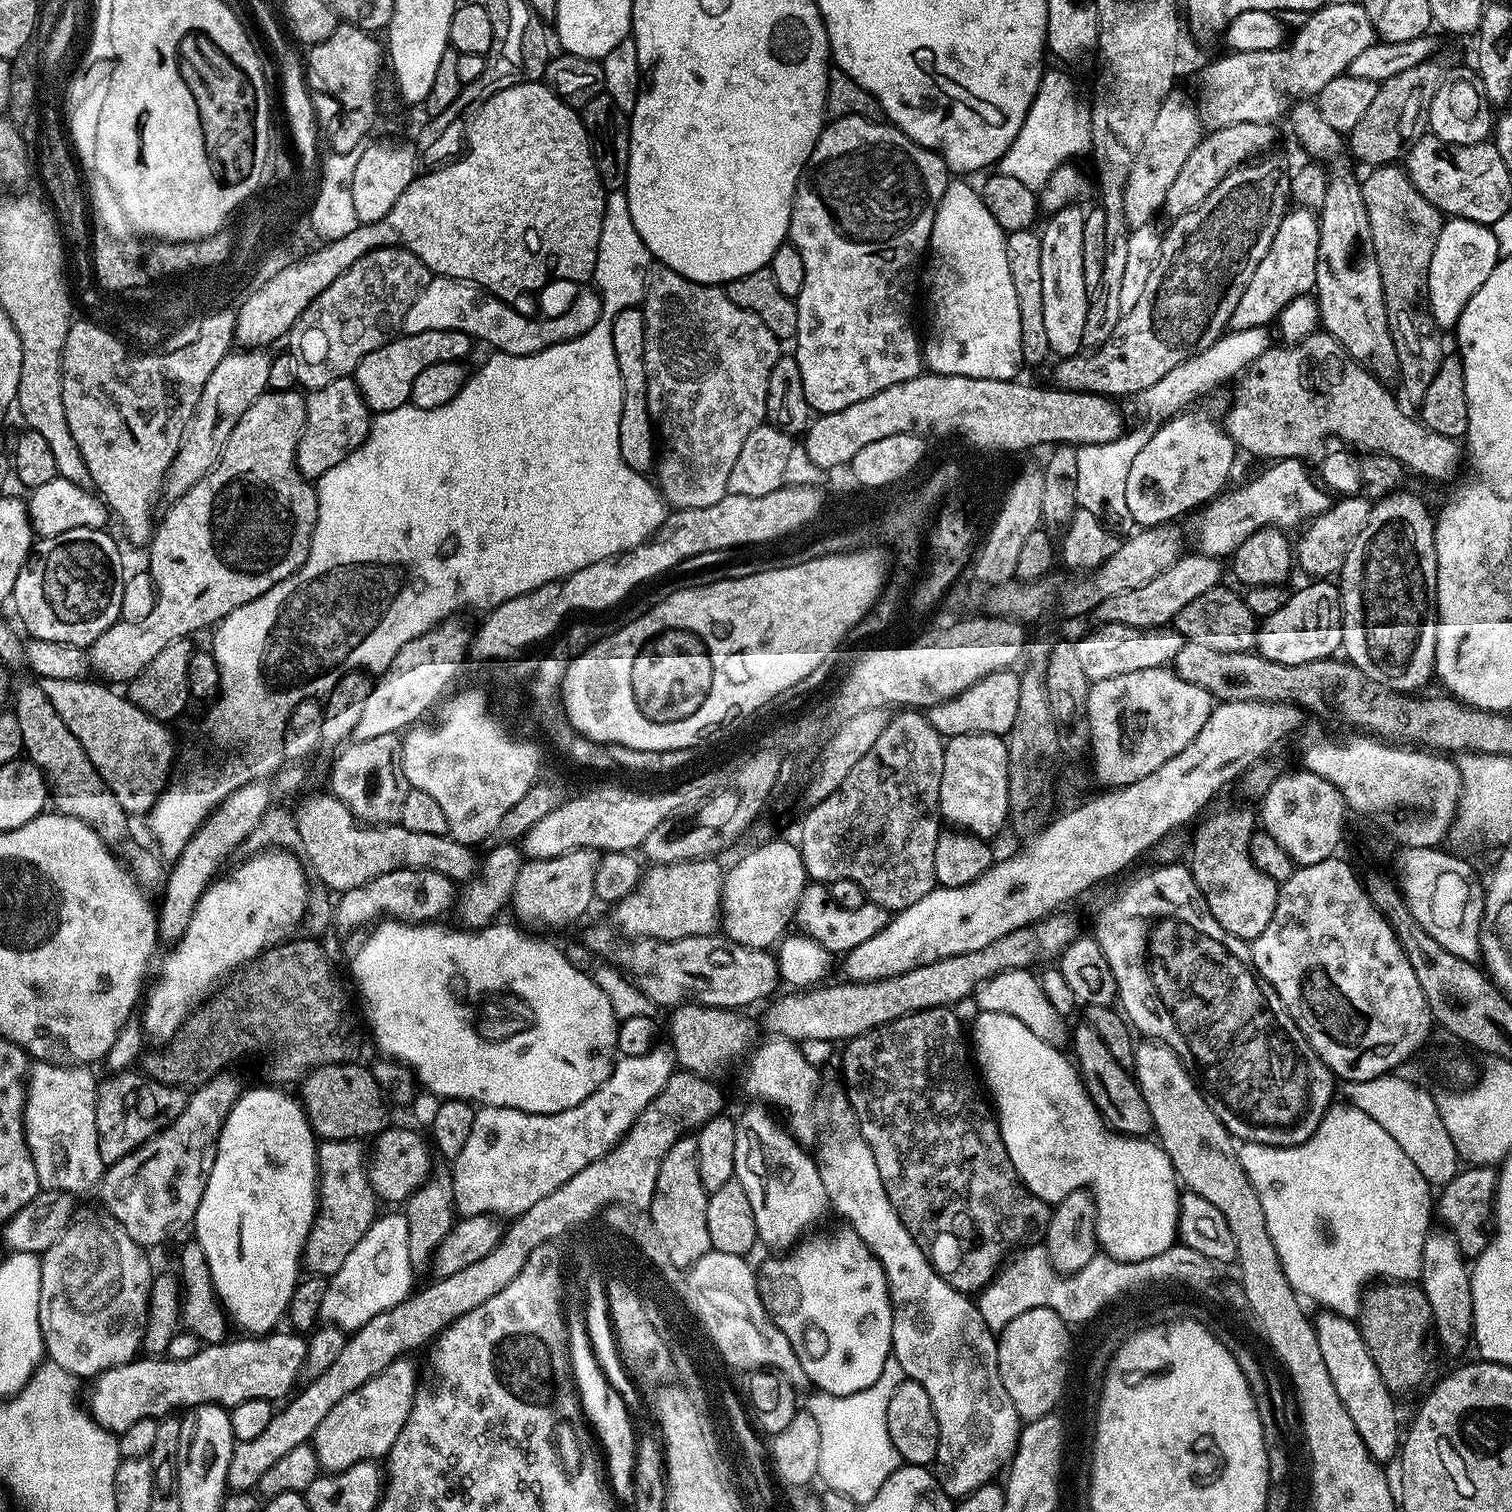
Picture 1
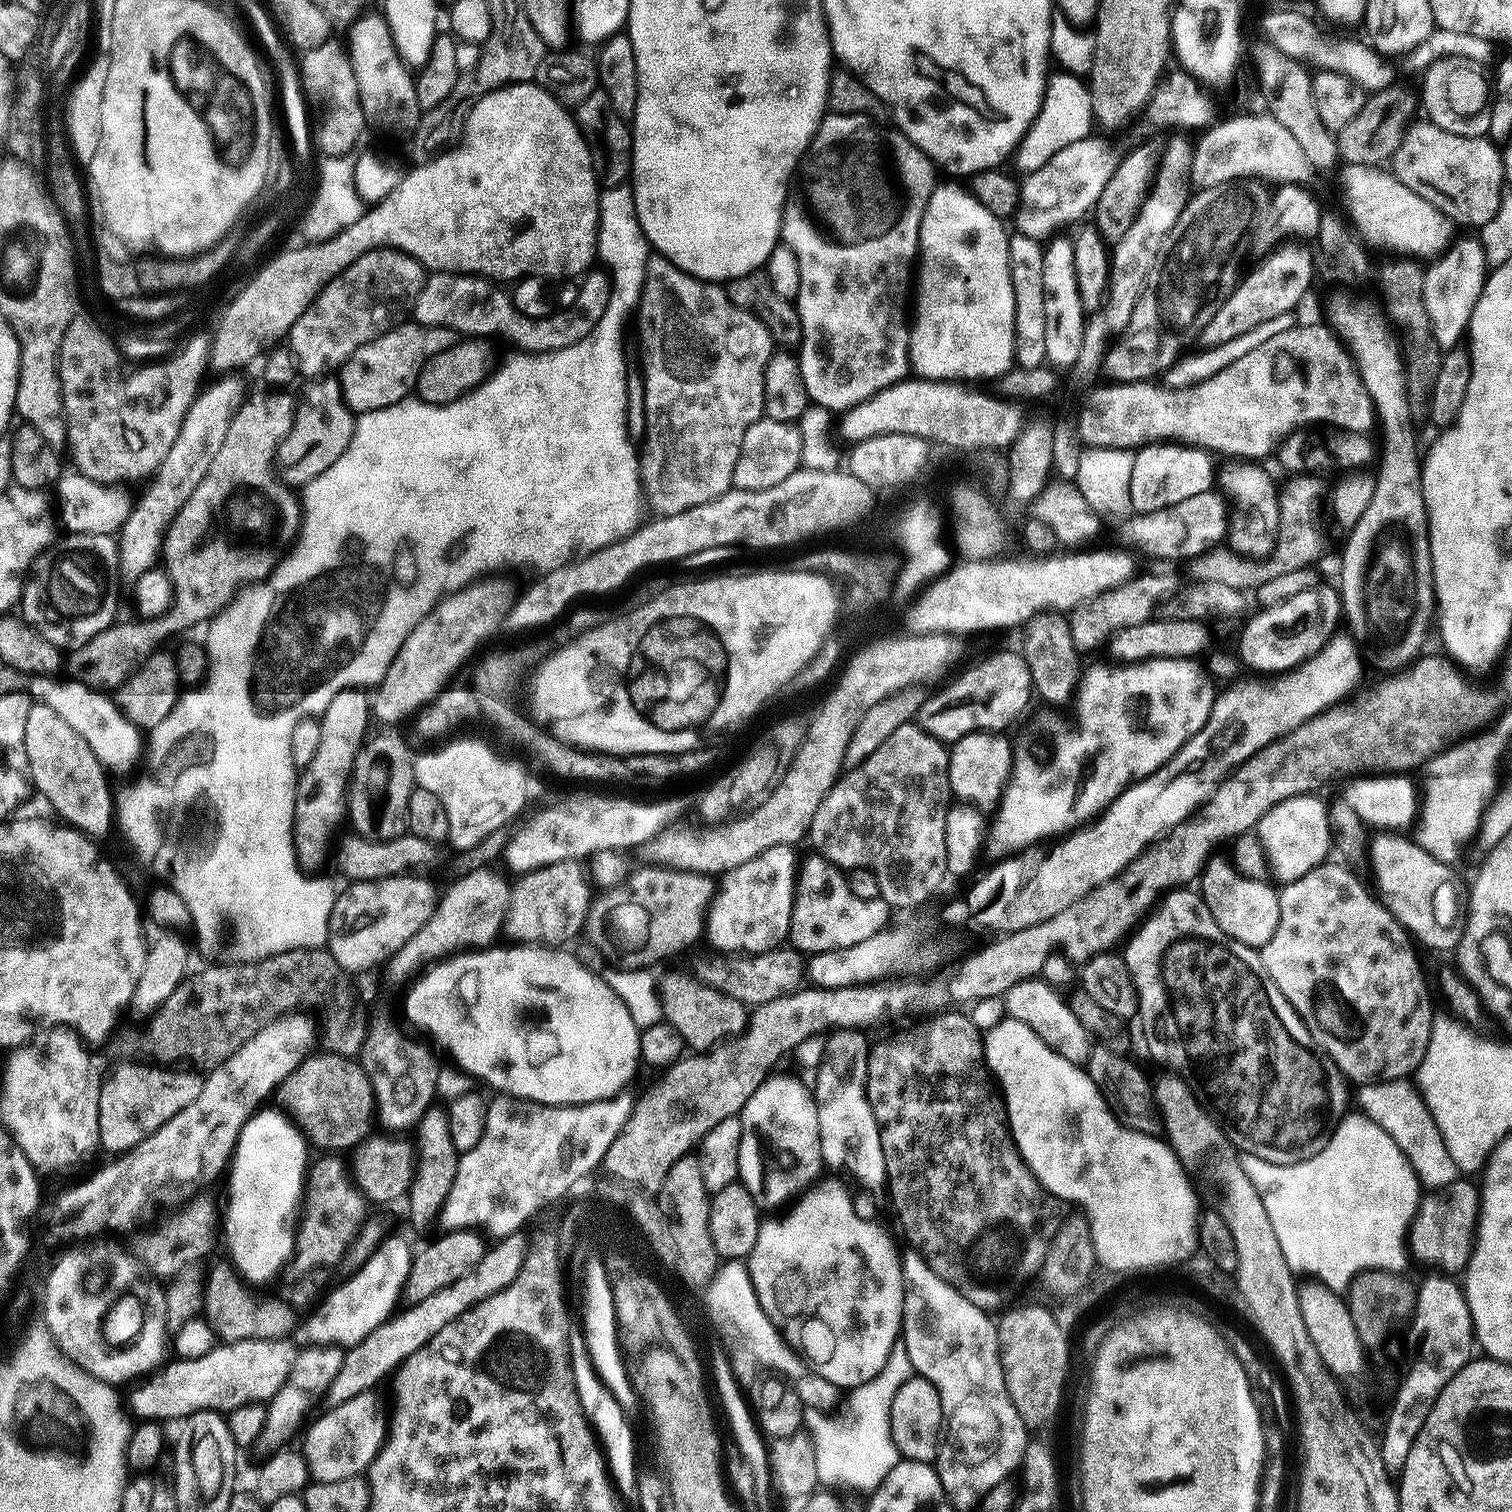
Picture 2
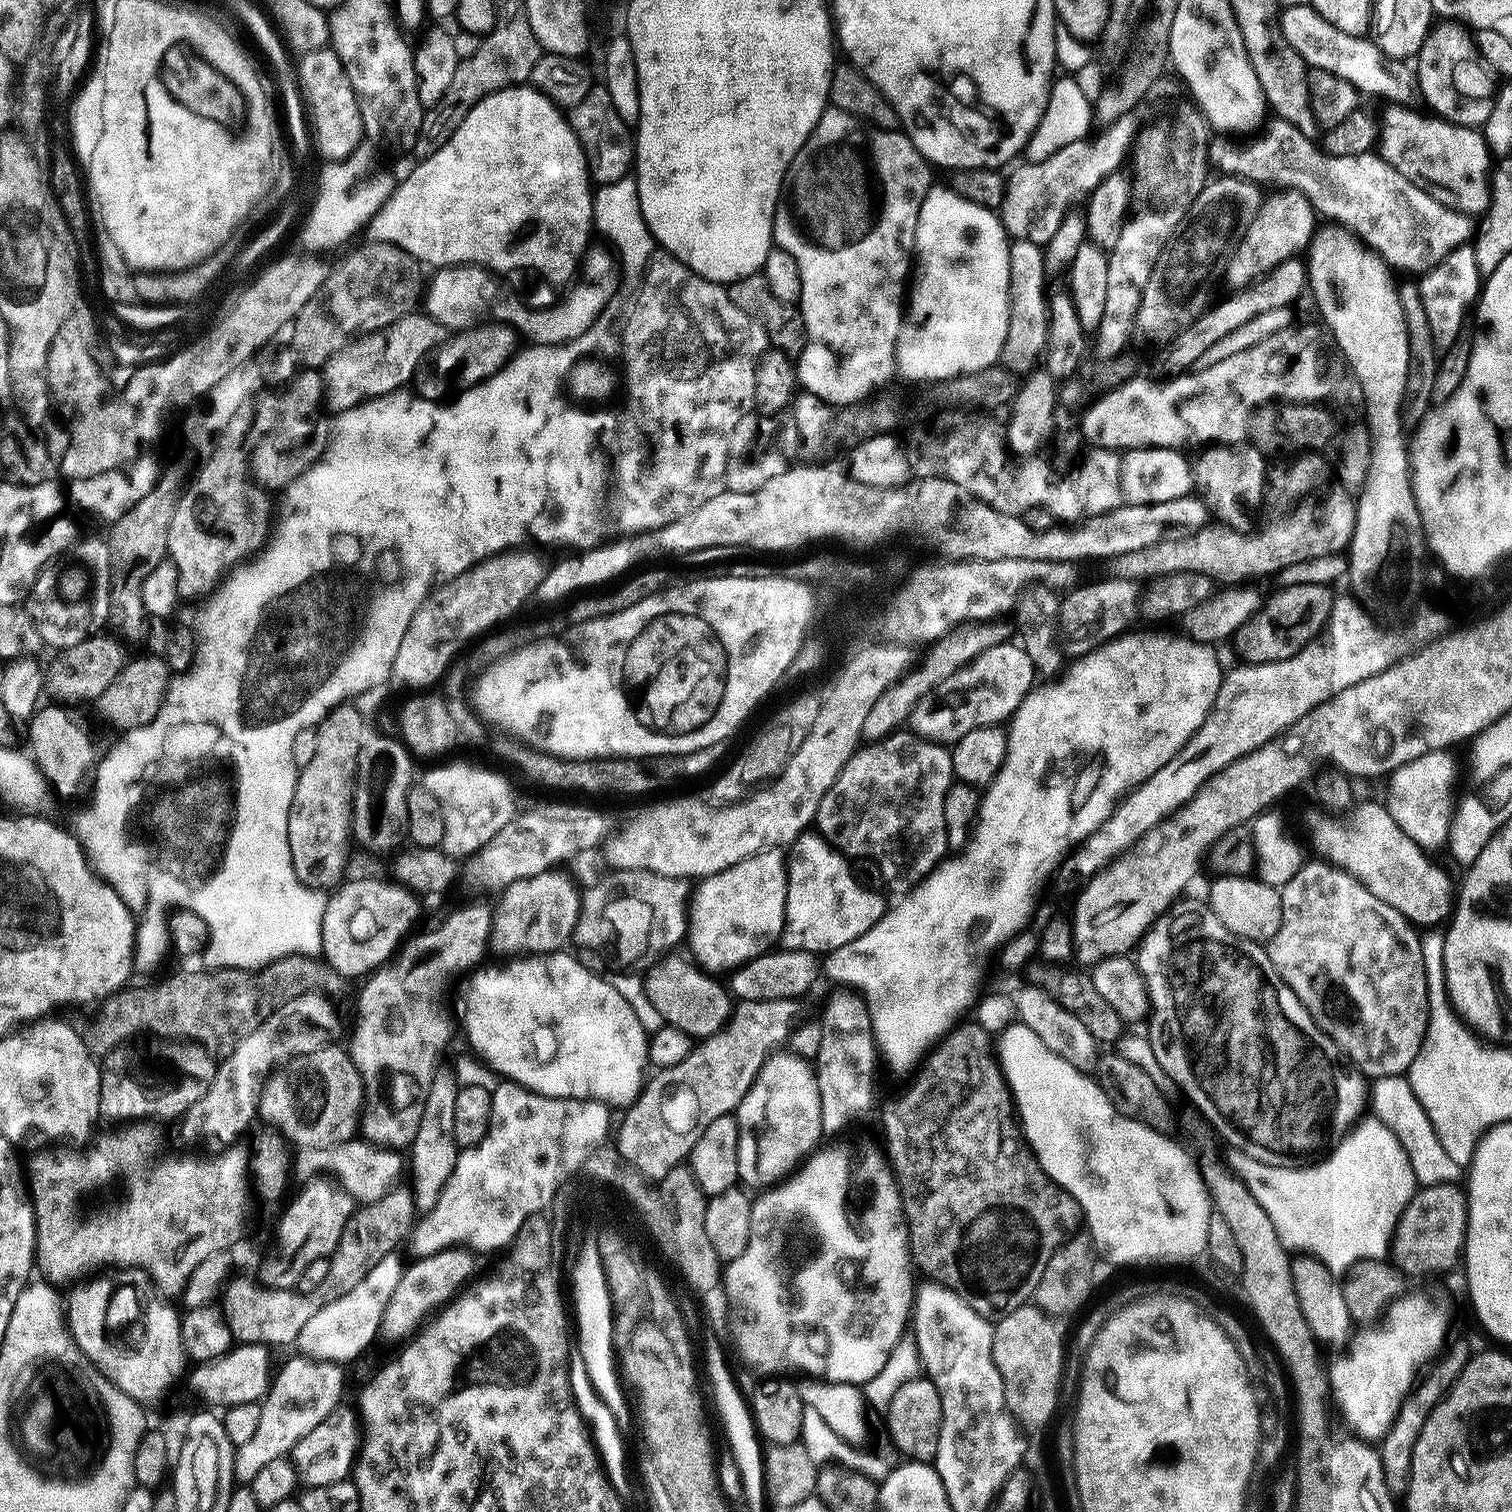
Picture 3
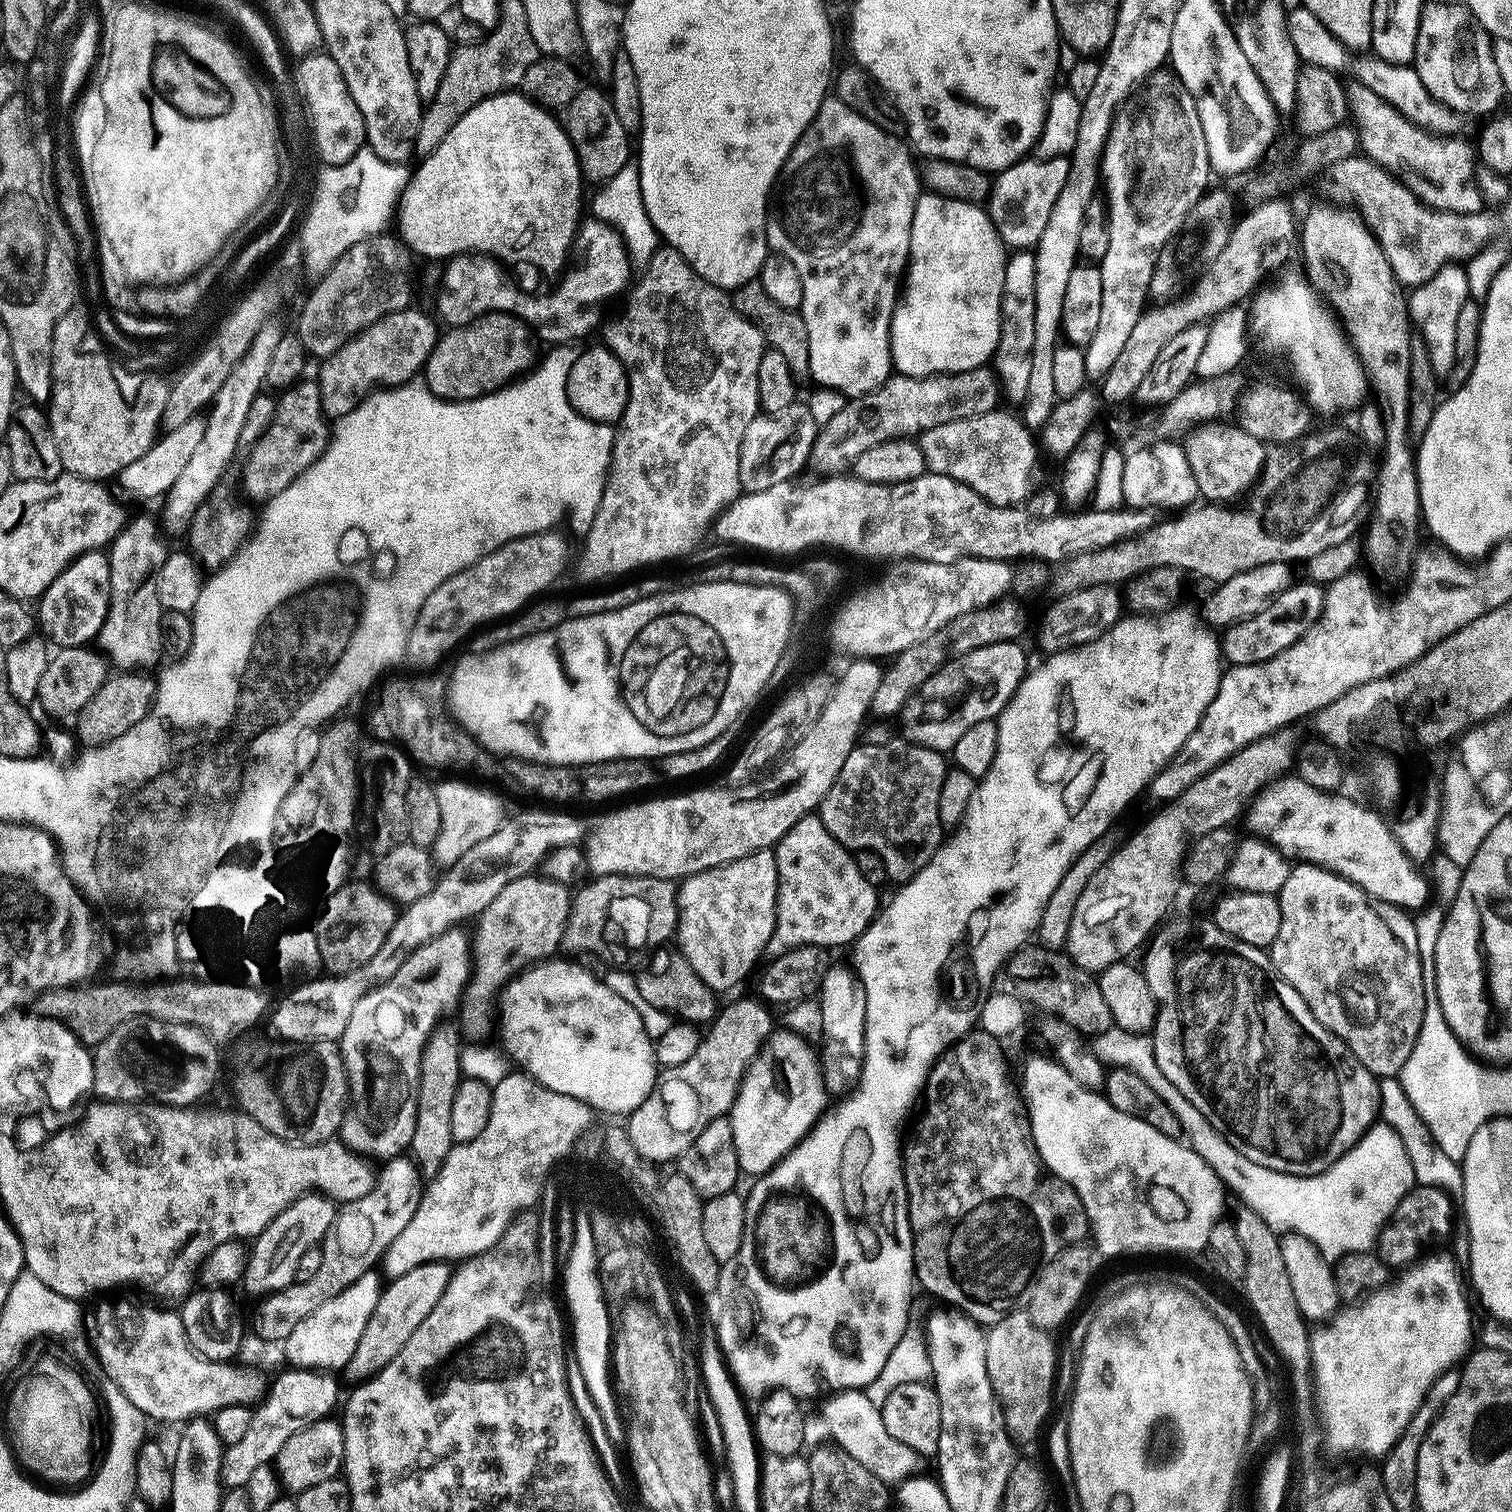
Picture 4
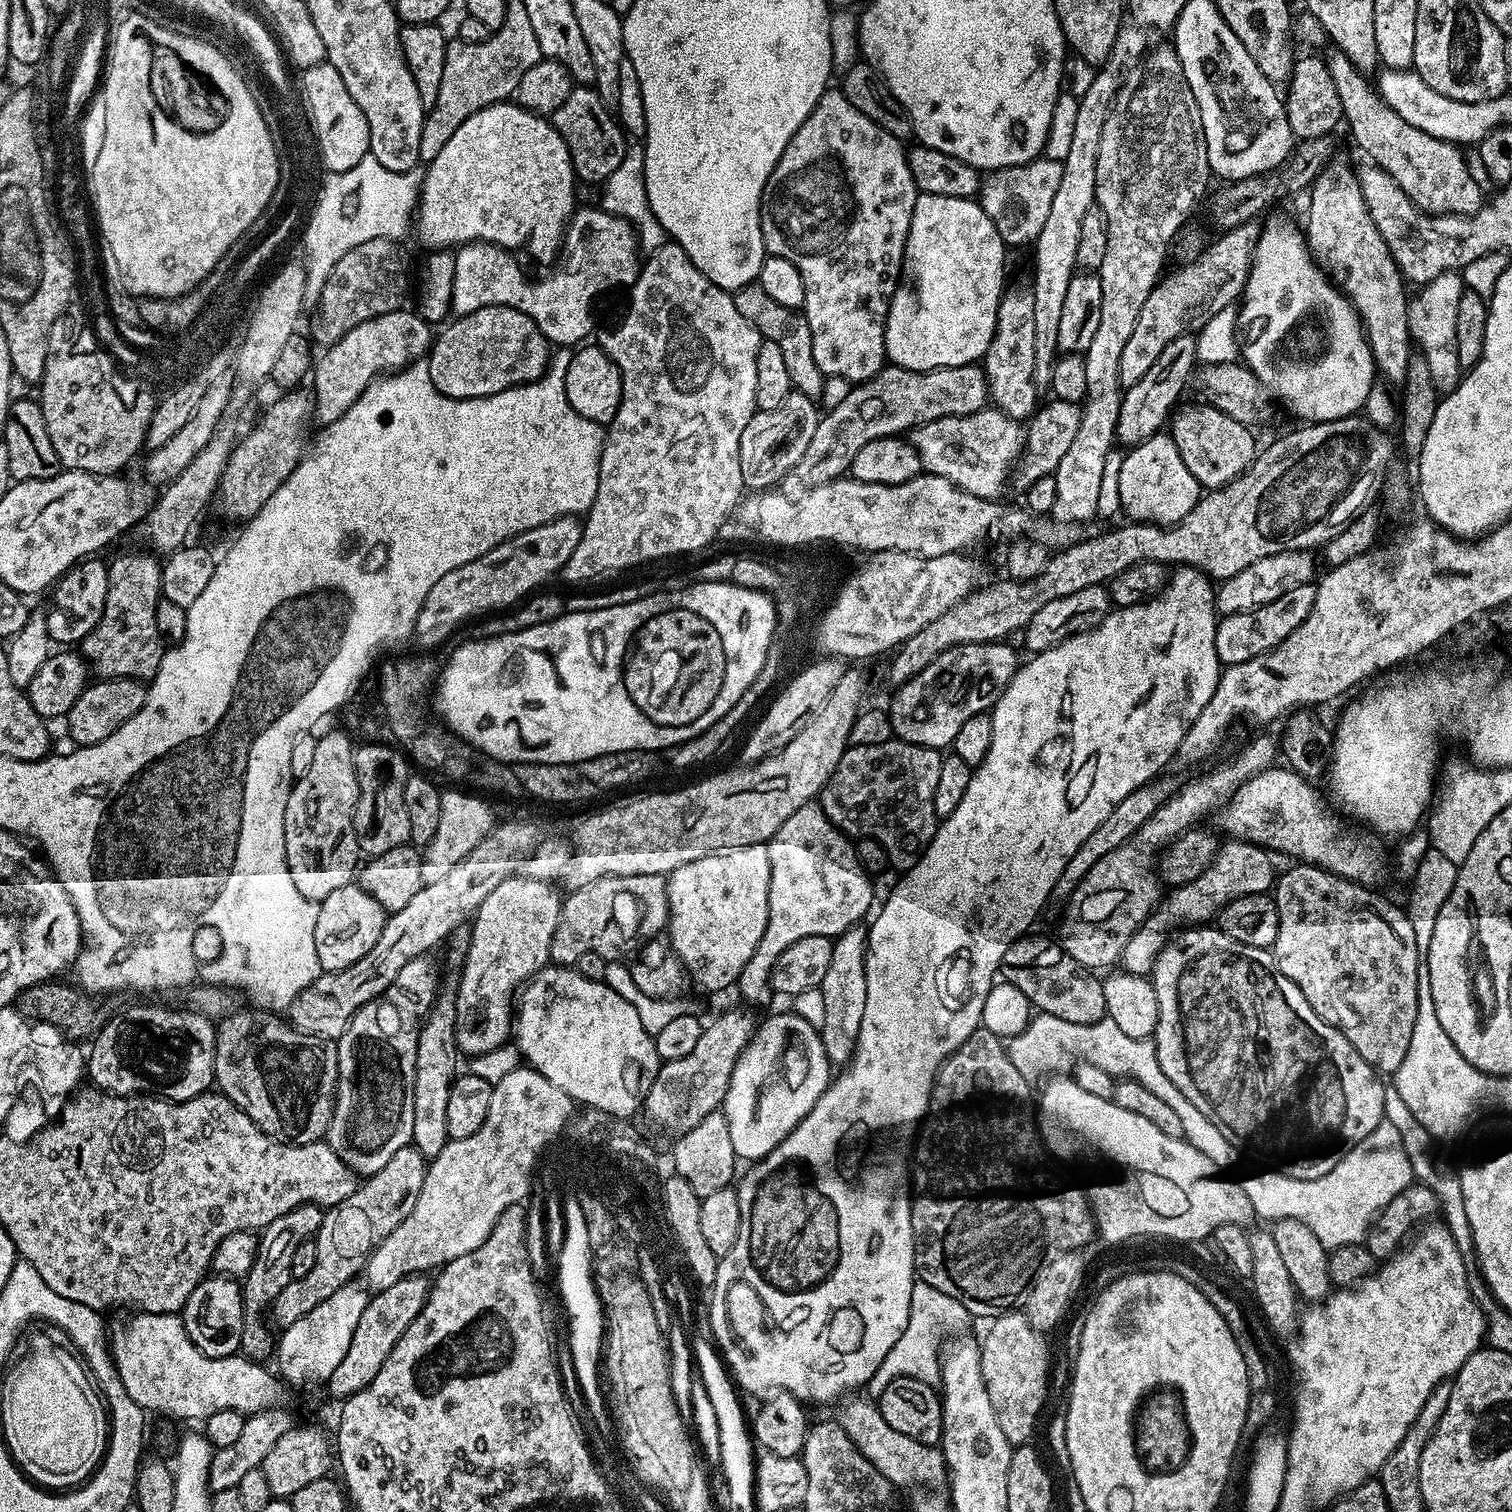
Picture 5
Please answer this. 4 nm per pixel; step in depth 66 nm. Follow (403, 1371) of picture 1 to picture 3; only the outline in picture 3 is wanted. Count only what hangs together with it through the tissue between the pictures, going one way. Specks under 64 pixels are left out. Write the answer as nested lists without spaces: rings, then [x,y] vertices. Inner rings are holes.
[[[337,1406],[325,1420],[306,1438],[302,1438],[292,1447],[290,1459],[300,1475],[301,1485],[330,1486],[330,1482],[342,1482],[353,1475],[354,1465],[360,1455],[362,1447],[362,1424],[357,1413],[345,1406]]]

